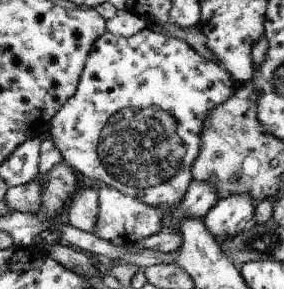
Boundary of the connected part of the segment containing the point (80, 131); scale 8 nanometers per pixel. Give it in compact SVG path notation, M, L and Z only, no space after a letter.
M147 28L129 38L106 32L87 57L76 95L56 114L49 135L77 173L157 209L176 207L192 184L192 165L200 156L200 134L208 113L228 101L242 85L223 66L205 59L184 40Z

